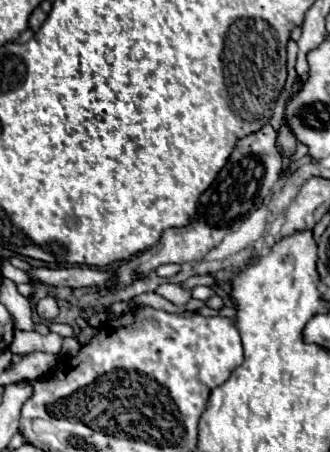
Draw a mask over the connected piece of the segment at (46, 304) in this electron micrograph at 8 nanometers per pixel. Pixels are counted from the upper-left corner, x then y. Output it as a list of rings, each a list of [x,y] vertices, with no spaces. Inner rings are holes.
[[[42,298],[38,300],[36,304],[36,310],[38,310],[38,316],[42,316],[44,320],[54,320],[58,316],[58,304],[54,298]]]

